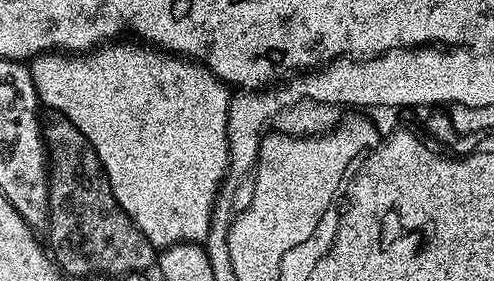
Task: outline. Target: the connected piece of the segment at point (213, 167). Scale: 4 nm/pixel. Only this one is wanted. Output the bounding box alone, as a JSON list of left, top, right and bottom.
[29,39,231,247]

